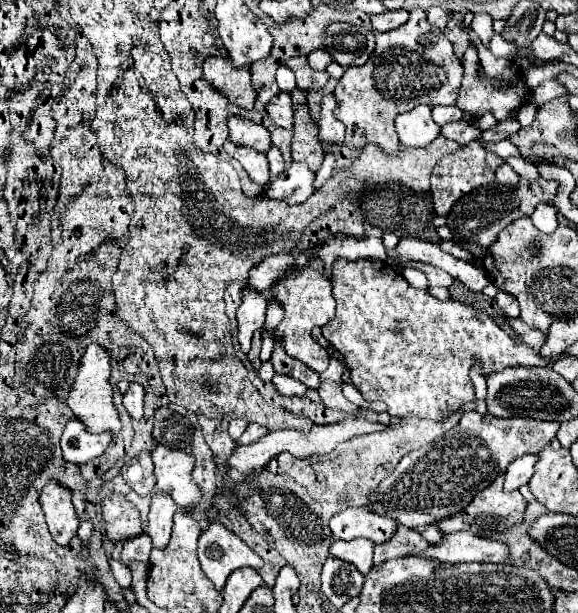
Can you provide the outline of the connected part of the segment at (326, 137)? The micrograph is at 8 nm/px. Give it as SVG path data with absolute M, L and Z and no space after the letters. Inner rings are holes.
M329 94L323 98L321 104L321 120L319 120L319 138L325 144L343 144L345 142L345 126L333 116L337 102L335 98Z

